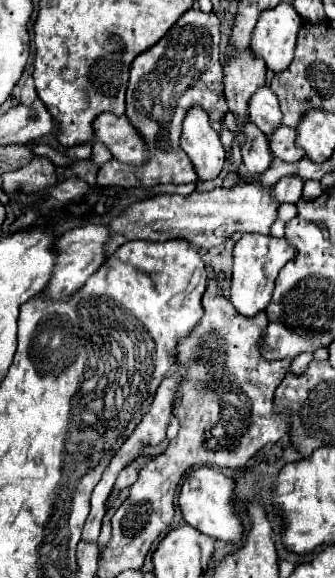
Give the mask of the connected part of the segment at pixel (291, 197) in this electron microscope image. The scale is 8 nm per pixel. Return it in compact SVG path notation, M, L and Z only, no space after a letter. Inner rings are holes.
M298 175L282 177L274 185L274 199L278 203L296 203L302 197L302 189L304 189L304 179L298 179Z

